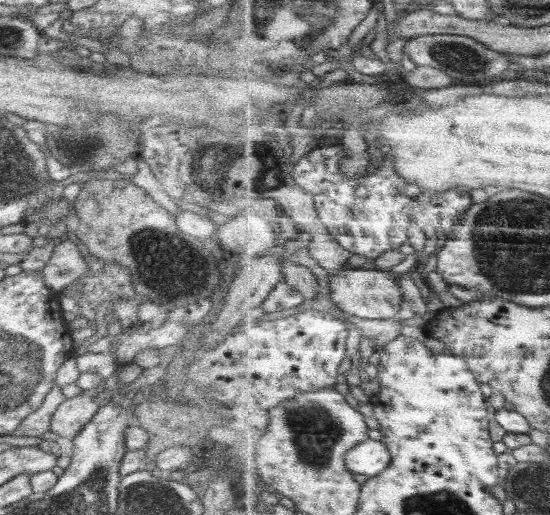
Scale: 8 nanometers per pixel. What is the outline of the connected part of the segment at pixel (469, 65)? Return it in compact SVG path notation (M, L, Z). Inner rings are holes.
M435 34L410 38L406 43L406 52L413 62L419 65L431 65L442 69L455 79L456 85L491 85L497 79L504 79L511 58L505 52L495 51L475 37L467 35Z

